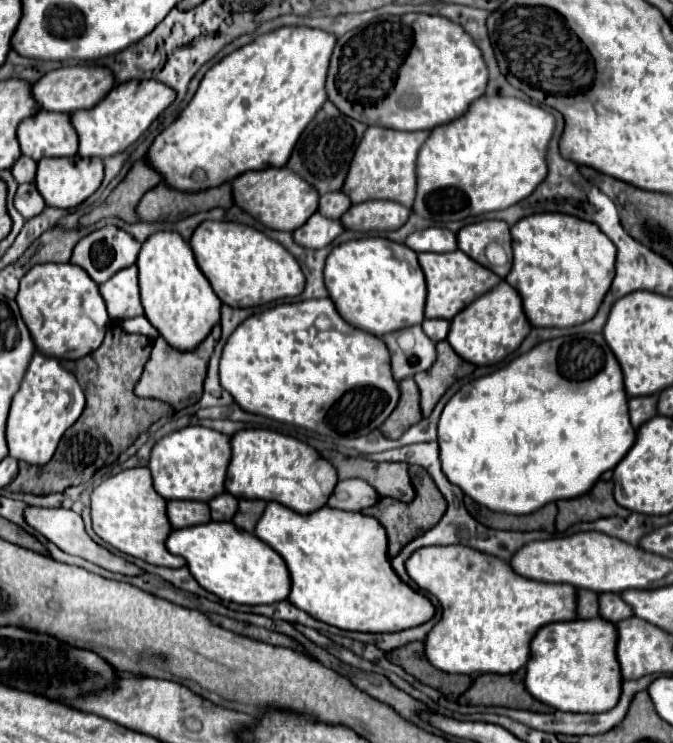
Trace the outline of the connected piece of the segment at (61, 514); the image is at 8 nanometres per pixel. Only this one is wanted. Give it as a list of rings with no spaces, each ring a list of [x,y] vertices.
[[[28,507],[24,511],[24,519],[30,527],[34,527],[38,533],[42,533],[48,541],[52,541],[54,545],[58,545],[64,553],[70,553],[70,555],[78,555],[94,565],[100,565],[108,571],[116,571],[116,573],[122,573],[122,575],[128,575],[128,577],[136,577],[138,573],[144,573],[140,567],[136,567],[134,563],[126,561],[124,557],[118,557],[114,553],[110,553],[108,549],[104,549],[102,545],[94,543],[90,539],[90,535],[86,533],[84,529],[84,523],[82,523],[82,517],[70,509],[40,509],[40,507]]]

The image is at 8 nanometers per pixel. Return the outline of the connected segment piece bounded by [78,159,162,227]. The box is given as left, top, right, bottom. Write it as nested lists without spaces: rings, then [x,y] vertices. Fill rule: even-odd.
[[[144,159],[136,161],[132,165],[132,169],[128,171],[126,179],[108,195],[108,199],[92,209],[88,215],[80,217],[78,227],[86,227],[86,225],[94,225],[96,221],[104,219],[104,217],[118,217],[126,223],[136,223],[138,215],[136,215],[136,205],[142,199],[142,195],[156,187],[162,181],[162,177],[148,167],[148,163]]]

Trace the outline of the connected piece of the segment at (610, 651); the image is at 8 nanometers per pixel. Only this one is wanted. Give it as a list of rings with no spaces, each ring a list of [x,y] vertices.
[[[598,617],[592,621],[562,621],[544,625],[530,645],[530,661],[526,665],[526,689],[542,703],[572,713],[604,713],[618,703],[622,693],[622,677],[618,677],[618,661],[614,661],[614,623]]]

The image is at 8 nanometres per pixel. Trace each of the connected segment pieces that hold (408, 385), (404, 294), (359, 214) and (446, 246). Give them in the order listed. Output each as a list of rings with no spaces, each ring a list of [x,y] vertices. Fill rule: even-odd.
[[[406,377],[406,381],[400,381],[400,391],[402,391],[400,403],[392,411],[392,415],[386,419],[386,429],[384,429],[384,423],[380,427],[382,435],[386,433],[388,439],[402,437],[402,433],[410,425],[414,425],[414,423],[418,423],[422,419],[422,413],[420,413],[420,391],[418,391],[418,385],[414,383],[414,379]]]
[[[384,237],[346,241],[332,249],[324,267],[324,281],[338,313],[354,327],[372,335],[386,335],[424,321],[426,283],[416,253]]]
[[[364,201],[352,205],[340,223],[352,231],[392,231],[400,229],[410,217],[410,209],[394,201]]]
[[[430,227],[424,231],[416,231],[412,235],[408,235],[406,245],[410,249],[414,249],[416,253],[422,251],[434,251],[434,253],[448,253],[448,251],[456,251],[456,235],[448,229],[440,229],[440,227]]]

